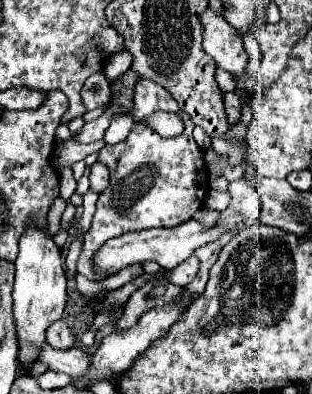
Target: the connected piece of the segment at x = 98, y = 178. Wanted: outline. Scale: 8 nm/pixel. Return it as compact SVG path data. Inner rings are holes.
M96 161L90 167L90 189L100 195L106 187L108 187L108 169L104 169L104 165Z

